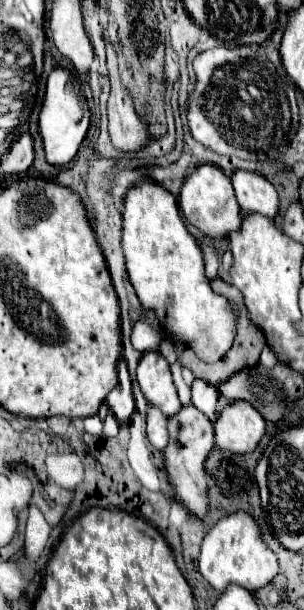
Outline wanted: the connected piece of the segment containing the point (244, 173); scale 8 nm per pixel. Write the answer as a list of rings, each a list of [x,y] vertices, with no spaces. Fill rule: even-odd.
[[[236,170],[232,176],[232,184],[242,212],[260,212],[268,218],[276,216],[278,194],[262,174],[250,170]]]

